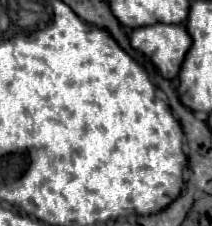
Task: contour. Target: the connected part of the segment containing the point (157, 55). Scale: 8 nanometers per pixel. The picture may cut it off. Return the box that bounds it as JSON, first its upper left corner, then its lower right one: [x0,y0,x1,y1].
[130,24,192,80]

